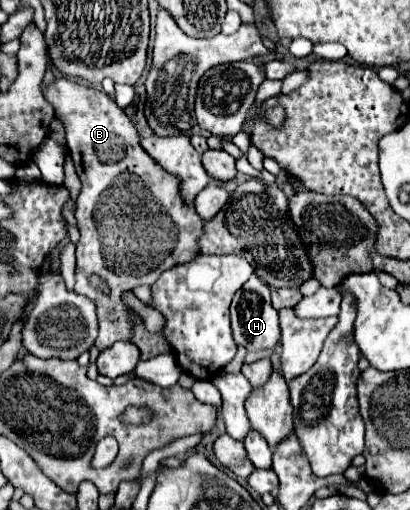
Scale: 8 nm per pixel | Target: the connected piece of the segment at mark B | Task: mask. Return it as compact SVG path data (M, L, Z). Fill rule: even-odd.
M54 79L50 85L42 85L42 93L50 105L54 105L56 119L62 121L66 129L66 147L70 157L74 159L76 173L82 181L82 189L76 199L76 227L80 231L80 239L76 245L76 285L74 291L84 295L96 303L100 335L96 339L96 347L102 351L116 341L128 341L132 337L132 321L126 317L128 307L120 301L122 291L132 291L134 285L152 285L158 275L172 265L186 263L198 253L198 237L202 235L202 219L196 215L194 207L186 207L180 201L178 181L170 173L166 173L158 163L154 163L148 153L140 147L140 137L136 133L134 123L126 117L126 113L112 101L104 91L78 85L70 79ZM134 177L136 181L126 181ZM100 275L110 285L110 295L98 293L90 287L88 277Z

